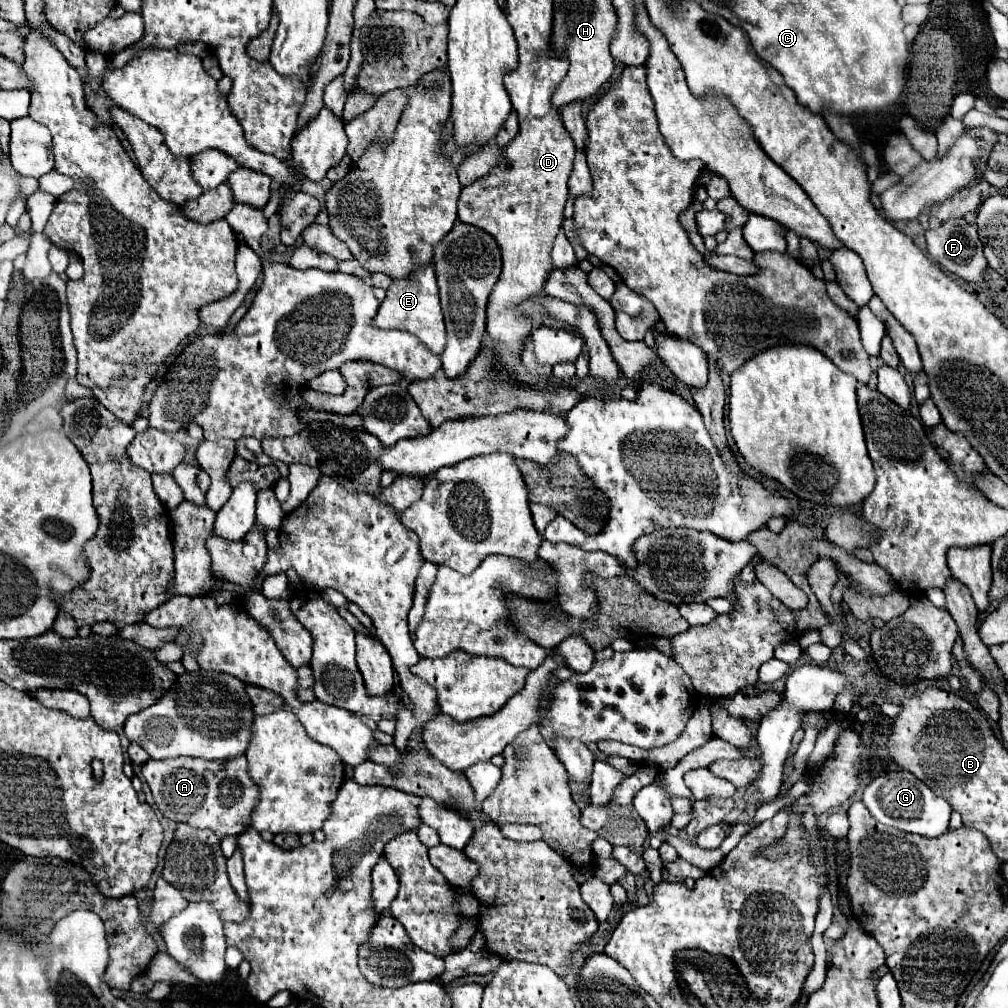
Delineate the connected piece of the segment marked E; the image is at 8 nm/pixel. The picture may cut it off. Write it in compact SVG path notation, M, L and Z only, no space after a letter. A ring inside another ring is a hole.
M426 266L424 270L416 270L412 278L406 280L394 280L388 288L388 294L374 318L376 328L388 328L388 330L406 330L416 334L432 354L442 354L444 342L446 342L446 330L444 330L444 318L442 308L438 302L438 286L436 286L436 274L434 266Z

